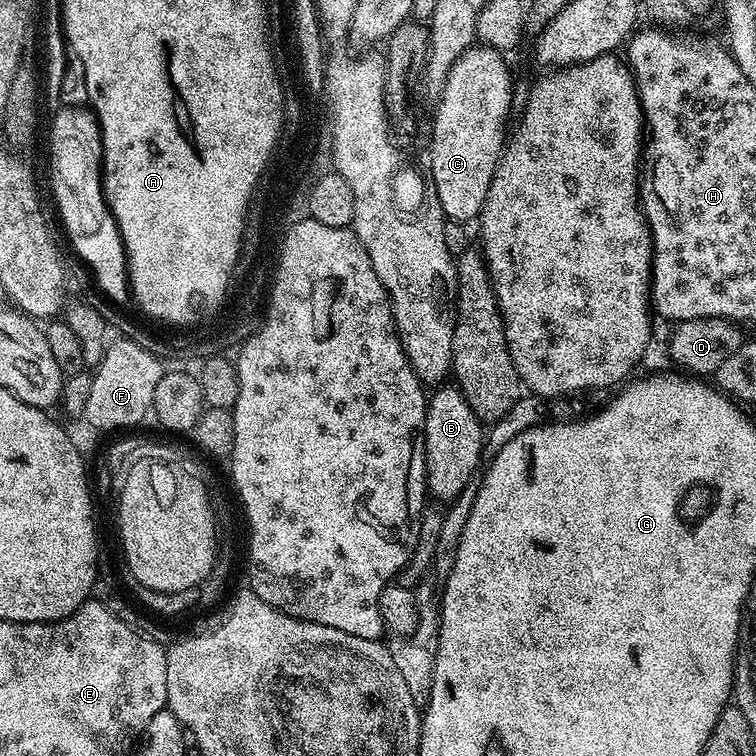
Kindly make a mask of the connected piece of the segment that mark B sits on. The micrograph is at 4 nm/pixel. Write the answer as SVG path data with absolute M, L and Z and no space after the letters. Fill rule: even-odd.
M459 387L435 389L428 396L428 409L424 419L424 471L426 488L443 502L451 502L462 490L473 483L472 475L480 464L480 455L486 452L486 428L470 410L470 402Z

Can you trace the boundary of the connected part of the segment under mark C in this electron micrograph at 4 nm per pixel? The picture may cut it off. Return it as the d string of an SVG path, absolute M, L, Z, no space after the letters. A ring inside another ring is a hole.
M473 46L467 48L462 54L462 58L458 58L454 62L454 66L448 71L448 77L444 83L444 87L438 93L440 102L436 108L436 121L432 124L432 180L430 176L430 184L434 189L434 195L440 200L440 208L443 210L445 217L452 222L469 222L475 221L479 217L482 206L486 202L486 190L490 190L490 182L494 178L494 170L500 162L500 154L504 150L506 143L506 132L504 136L504 127L507 126L508 111L513 111L512 95L514 84L512 84L512 76L508 73L508 64L501 53L495 52L493 48L485 48L483 46Z

